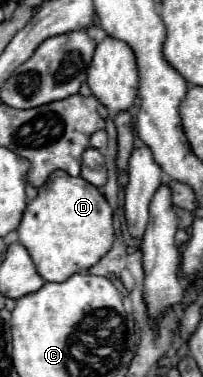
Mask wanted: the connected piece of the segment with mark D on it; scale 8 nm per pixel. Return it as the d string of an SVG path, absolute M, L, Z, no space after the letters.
M55 171L47 183L39 189L39 195L27 205L23 219L17 227L19 243L29 251L39 275L45 281L65 281L77 271L87 271L93 267L113 245L113 211L107 199L97 187L85 183L81 176L71 177L65 171Z

